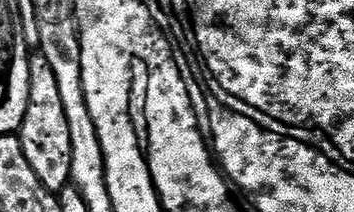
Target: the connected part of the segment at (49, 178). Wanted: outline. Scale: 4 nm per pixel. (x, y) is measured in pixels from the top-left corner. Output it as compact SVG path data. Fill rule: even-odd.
M40 51L34 52L29 59L29 102L19 136L31 171L39 175L43 187L60 194L71 181L71 131L67 131L67 115L63 115L63 98L59 95L55 71L51 71L51 63L47 63Z

